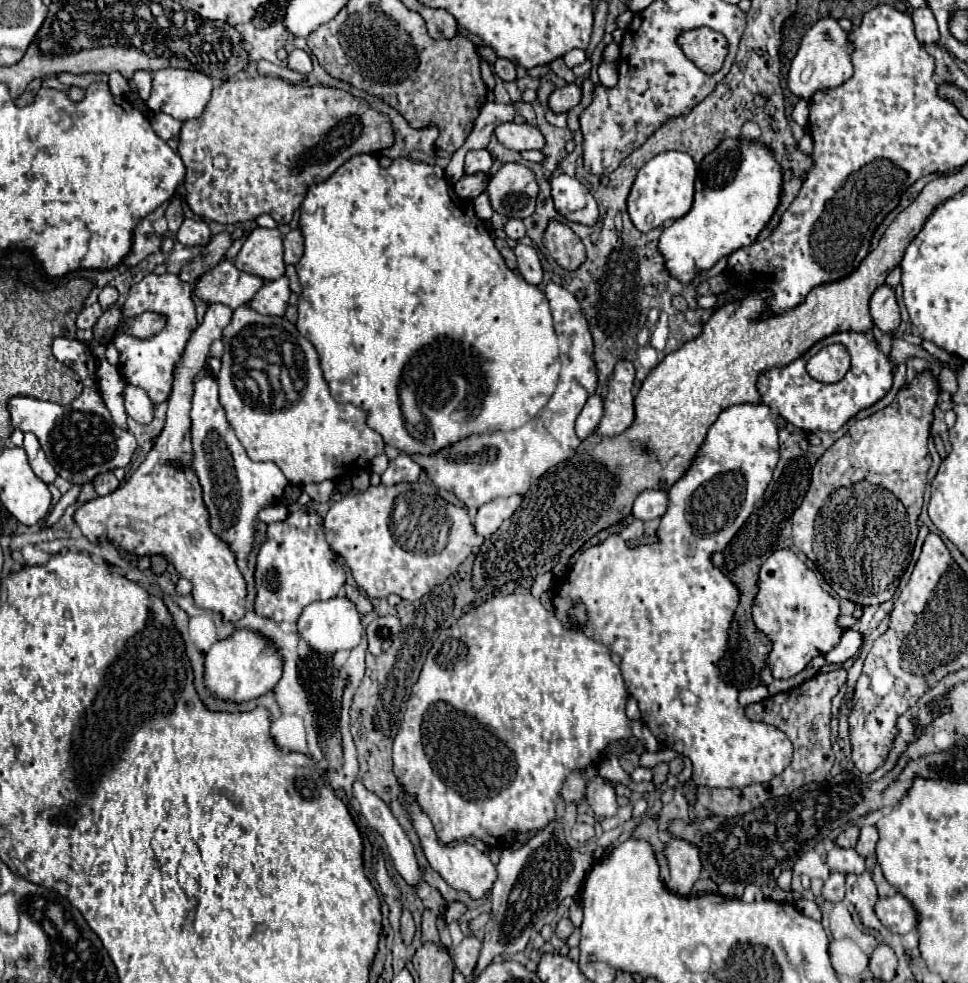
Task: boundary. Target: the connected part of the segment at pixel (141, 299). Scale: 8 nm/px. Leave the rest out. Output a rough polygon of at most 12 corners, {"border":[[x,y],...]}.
{"border":[[175,274],[129,290],[123,324],[165,316],[145,340],[119,328],[119,372],[155,404],[169,398],[175,362],[197,328],[191,292]]}

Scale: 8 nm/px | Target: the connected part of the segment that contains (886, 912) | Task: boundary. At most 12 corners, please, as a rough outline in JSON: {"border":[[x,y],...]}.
{"border":[[903,894],[879,898],[875,914],[895,934],[917,928],[917,914]]}

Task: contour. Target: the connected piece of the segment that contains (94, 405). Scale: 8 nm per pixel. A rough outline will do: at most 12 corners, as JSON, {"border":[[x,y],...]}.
{"border":[[53,340],[81,378],[69,406],[15,396],[13,428],[33,432],[73,484],[125,468],[137,440],[113,422],[83,342]]}

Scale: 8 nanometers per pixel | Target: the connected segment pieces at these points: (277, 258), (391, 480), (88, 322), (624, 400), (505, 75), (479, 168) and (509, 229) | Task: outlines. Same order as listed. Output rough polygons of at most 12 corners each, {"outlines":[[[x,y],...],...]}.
{"outlines":[[[255,228],[235,266],[263,280],[285,274],[277,228]],[[399,454],[381,474],[381,484],[417,482],[421,468]],[[99,304],[85,306],[77,316],[77,328],[93,330],[103,308]],[[629,360],[609,380],[597,434],[617,436],[633,422]],[[499,58],[493,70],[505,82],[515,80],[515,66]],[[471,150],[465,174],[487,172],[493,158],[487,150]],[[519,218],[505,224],[505,234],[513,240],[525,236],[525,224]]]}

